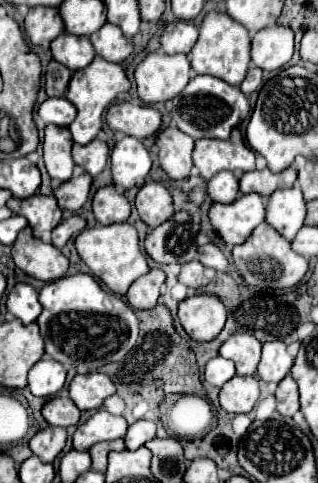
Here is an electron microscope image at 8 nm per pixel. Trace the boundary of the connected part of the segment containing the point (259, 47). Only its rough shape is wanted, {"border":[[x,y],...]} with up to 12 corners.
{"border":[[266,27],[252,37],[252,63],[282,69],[294,53],[290,27]]}

